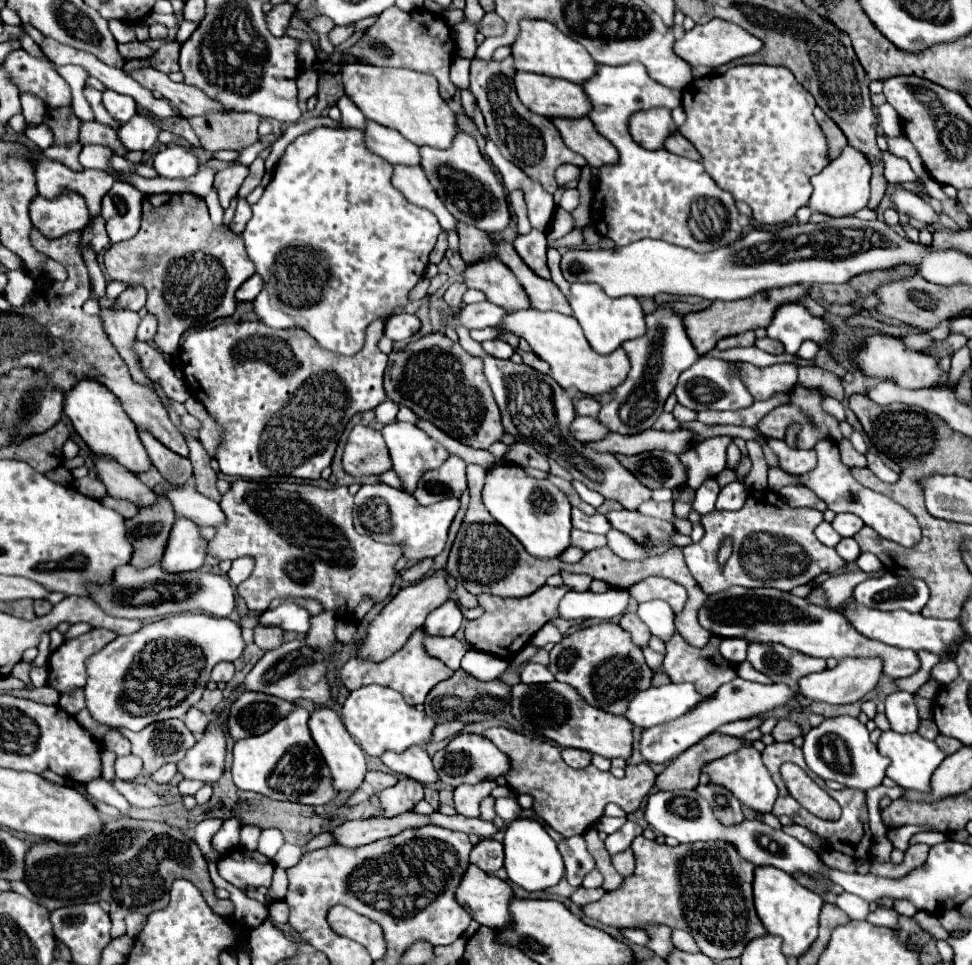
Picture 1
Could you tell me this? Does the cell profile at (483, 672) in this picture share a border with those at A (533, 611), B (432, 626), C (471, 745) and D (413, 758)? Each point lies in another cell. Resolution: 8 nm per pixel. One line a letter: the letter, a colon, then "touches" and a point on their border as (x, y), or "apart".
A: touches (488, 652)
B: apart
C: apart
D: apart

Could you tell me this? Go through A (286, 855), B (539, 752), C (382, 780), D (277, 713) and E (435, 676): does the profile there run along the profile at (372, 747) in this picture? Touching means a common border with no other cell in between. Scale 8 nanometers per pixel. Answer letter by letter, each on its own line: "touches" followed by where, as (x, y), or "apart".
A: apart
B: apart
C: apart
D: apart
E: touches (386, 687)

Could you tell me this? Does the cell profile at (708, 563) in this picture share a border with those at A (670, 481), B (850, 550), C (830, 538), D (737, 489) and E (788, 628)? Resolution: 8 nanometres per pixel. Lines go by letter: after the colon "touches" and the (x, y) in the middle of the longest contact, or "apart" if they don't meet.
A: apart
B: touches (842, 556)
C: touches (819, 539)
D: touches (735, 510)
E: touches (749, 587)

